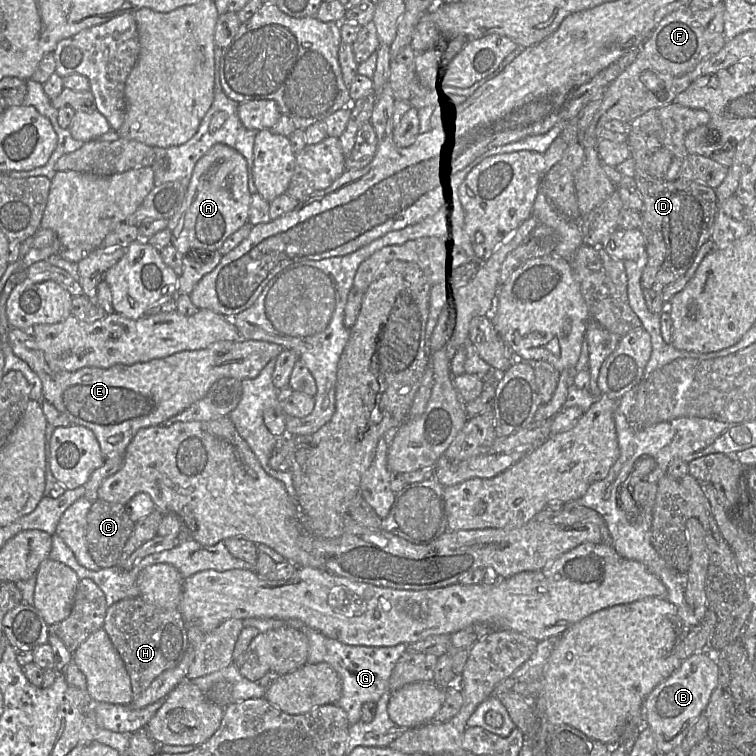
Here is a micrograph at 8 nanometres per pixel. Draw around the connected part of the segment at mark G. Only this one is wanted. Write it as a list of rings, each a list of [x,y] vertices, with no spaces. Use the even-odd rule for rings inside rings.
[[[247,618],[243,620],[244,627],[256,627],[259,632],[266,632],[285,625],[299,628],[307,636],[309,642],[307,664],[327,663],[338,673],[342,683],[342,693],[340,699],[335,704],[345,711],[349,725],[353,725],[361,720],[361,708],[365,703],[372,702],[376,704],[379,698],[388,691],[391,672],[406,649],[404,644],[390,647],[343,644],[294,619]]]

